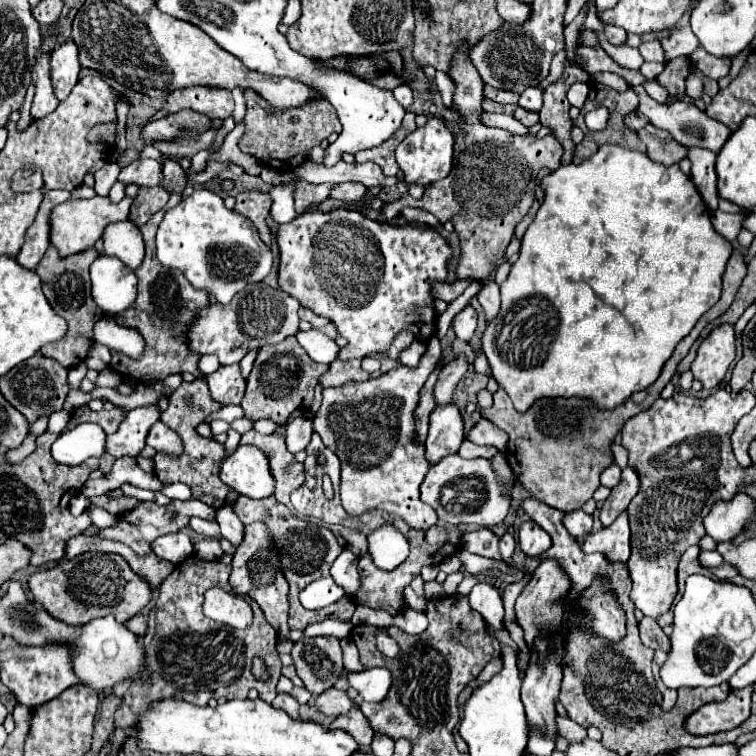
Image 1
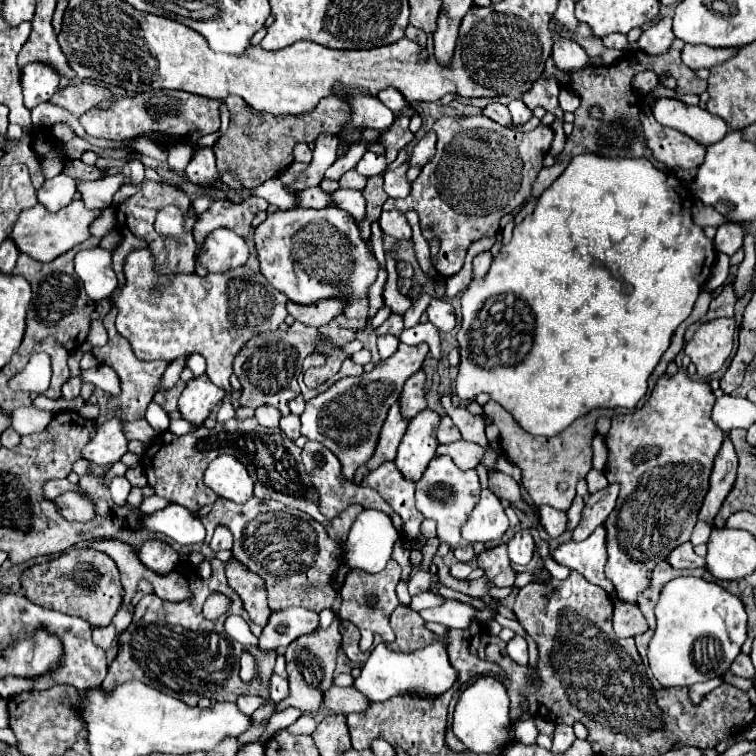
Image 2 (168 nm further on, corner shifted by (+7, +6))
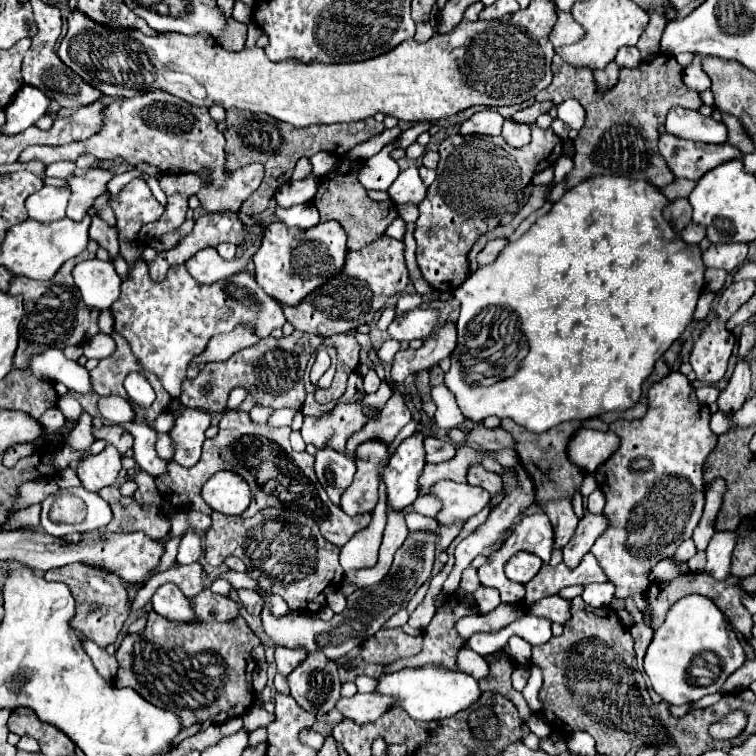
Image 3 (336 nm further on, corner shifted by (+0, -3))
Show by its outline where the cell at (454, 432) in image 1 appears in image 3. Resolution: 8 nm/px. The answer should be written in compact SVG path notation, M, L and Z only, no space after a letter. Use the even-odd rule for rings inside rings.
M422 432L402 440L402 444L392 454L390 464L386 466L384 484L390 510L402 510L418 498L420 476L426 466L424 440L426 436Z

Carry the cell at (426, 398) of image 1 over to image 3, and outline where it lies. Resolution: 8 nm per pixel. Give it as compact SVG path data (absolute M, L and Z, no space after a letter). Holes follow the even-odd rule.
M366 440L356 448L356 476L350 488L342 494L342 510L348 516L360 512L372 512L378 502L378 486L382 482L384 468L388 466L390 452L382 440Z

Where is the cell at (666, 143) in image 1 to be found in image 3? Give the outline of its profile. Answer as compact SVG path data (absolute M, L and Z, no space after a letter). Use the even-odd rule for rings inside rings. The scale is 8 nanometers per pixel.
M668 132L660 136L660 154L674 176L690 180L700 180L718 164L740 158L740 152L730 144L694 144Z

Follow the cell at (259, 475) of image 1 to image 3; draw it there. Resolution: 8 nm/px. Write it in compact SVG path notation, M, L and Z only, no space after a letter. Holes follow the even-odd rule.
M218 472L202 486L202 498L212 510L240 516L252 500L246 480L234 472Z

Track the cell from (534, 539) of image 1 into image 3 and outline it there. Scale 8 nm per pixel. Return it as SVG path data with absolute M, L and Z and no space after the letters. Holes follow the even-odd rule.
M516 552L506 564L506 576L510 580L526 584L538 574L540 566L542 566L542 560L532 552Z

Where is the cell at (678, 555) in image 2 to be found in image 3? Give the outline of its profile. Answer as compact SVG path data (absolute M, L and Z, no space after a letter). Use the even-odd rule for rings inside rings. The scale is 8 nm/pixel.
M666 558L660 564L656 564L656 568L652 572L652 580L670 580L670 578L680 576L682 572L690 572L686 562L674 562L674 560Z

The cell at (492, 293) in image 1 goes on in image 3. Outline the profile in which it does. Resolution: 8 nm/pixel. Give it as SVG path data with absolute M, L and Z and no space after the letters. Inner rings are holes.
M506 238L490 240L490 242L484 246L484 250L478 254L478 266L488 266L488 264L492 264L492 262L498 258L498 254L504 250L506 244L508 244Z

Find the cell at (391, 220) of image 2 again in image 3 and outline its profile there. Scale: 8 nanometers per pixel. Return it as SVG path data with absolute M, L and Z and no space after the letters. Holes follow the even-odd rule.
M396 218L396 220L388 226L388 230L386 230L386 236L396 238L396 240L402 240L404 234L406 234L406 222L404 222L402 218Z

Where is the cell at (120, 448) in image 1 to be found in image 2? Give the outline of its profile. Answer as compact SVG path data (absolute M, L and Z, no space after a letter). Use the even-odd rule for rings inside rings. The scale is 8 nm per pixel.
M113 417L107 423L103 423L95 437L83 447L83 459L95 465L113 465L127 453L127 439L121 431L123 421Z

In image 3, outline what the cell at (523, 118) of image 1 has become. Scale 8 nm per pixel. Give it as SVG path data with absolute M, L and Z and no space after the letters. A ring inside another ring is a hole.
M480 110L470 120L466 120L460 126L460 134L488 134L488 136L500 136L502 134L504 118L494 110Z

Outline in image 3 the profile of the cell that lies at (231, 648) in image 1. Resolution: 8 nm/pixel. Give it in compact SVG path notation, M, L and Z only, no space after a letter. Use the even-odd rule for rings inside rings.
M154 610L148 614L148 624L140 636L124 636L116 660L120 664L118 674L114 676L114 684L118 688L134 688L140 696L166 708L182 718L186 726L196 722L214 720L226 722L228 718L242 716L254 704L254 690L252 690L252 658L250 652L258 646L260 638L252 632L242 616L228 620L228 622L172 622L158 616Z

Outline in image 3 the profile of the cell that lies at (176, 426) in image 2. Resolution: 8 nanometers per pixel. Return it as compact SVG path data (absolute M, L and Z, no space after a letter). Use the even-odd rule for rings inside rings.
M164 432L164 434L158 436L158 440L156 440L156 452L158 452L158 456L164 458L166 462L174 456L174 452L176 452L176 442L172 440L170 434Z

